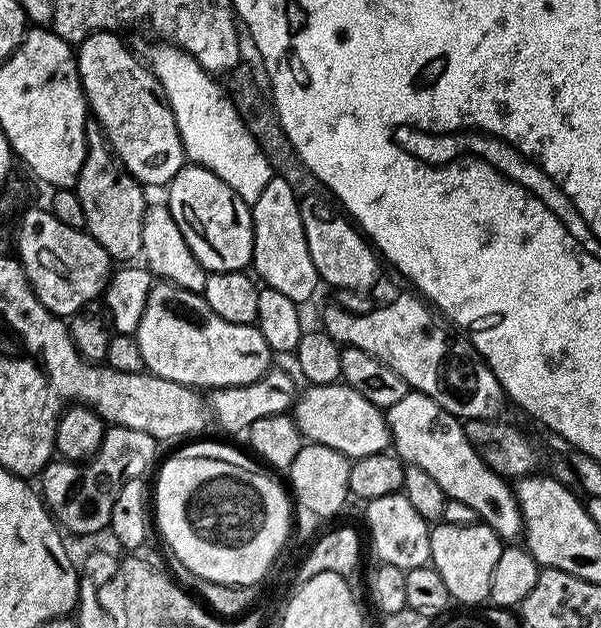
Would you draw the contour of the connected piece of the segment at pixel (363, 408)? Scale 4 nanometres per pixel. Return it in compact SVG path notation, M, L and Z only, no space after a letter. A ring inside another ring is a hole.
M345 383L312 384L298 393L293 419L304 441L329 446L351 460L388 451L392 447L391 431L384 409L378 408L365 394L357 394Z

